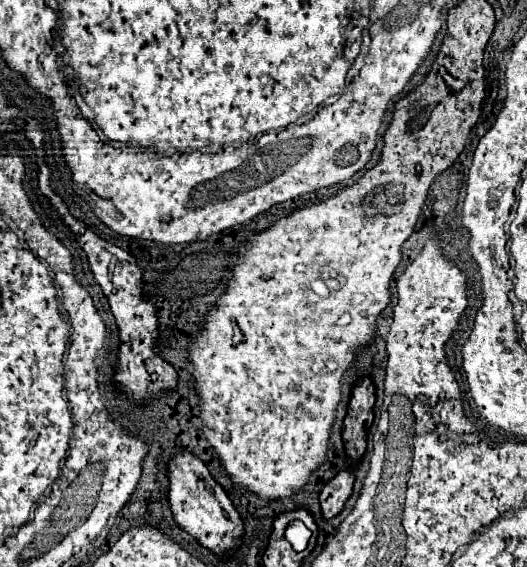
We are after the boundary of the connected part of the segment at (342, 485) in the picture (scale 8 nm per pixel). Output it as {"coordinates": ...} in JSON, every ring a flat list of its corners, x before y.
{"coordinates":[[351,470,339,472,331,482,325,484,325,488,321,490,321,496,319,496,321,512,323,512,325,520,335,518,343,510,347,498,351,496,351,490,353,490,353,472]]}

